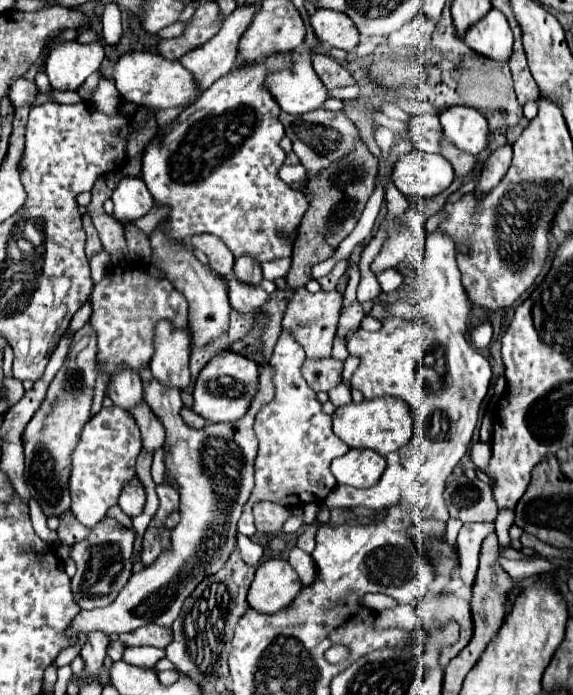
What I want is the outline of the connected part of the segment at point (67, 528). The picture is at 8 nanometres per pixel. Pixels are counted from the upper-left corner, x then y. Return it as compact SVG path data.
M64 511L64 515L60 515L60 527L58 527L58 539L64 545L74 545L78 541L82 541L84 537L88 537L90 529L84 529L84 525L80 525L80 521L76 521L72 517L72 511Z

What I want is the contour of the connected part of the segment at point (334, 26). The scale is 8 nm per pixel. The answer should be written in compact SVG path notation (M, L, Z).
M316 11L310 17L310 25L312 25L316 37L330 47L354 51L360 43L360 33L358 33L356 25L352 25L352 21L348 21L348 17L344 17L344 13Z

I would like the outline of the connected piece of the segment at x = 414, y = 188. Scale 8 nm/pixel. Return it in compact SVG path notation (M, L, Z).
M410 151L396 161L392 179L406 197L416 195L420 199L430 199L454 181L454 171L438 153L430 155L424 151Z

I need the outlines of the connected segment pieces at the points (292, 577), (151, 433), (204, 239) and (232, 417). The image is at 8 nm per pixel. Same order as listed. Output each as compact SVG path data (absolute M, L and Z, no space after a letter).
M268 559L256 569L248 591L248 605L258 613L272 615L284 611L300 595L302 583L296 571L282 559Z
M146 403L138 405L132 411L132 415L136 419L136 425L140 427L140 433L142 433L142 451L154 455L164 443L164 427L162 427L162 423L154 417L154 413L150 411L150 407Z
M200 233L196 237L190 239L190 245L194 249L200 249L208 255L208 265L218 273L218 275L224 275L228 277L232 273L232 267L234 267L234 255L232 251L226 247L226 243L216 237L216 235L210 235L210 233Z
M224 351L216 355L198 375L194 385L194 405L192 409L204 417L208 423L232 423L244 417L258 389L258 363L238 355L234 351Z

